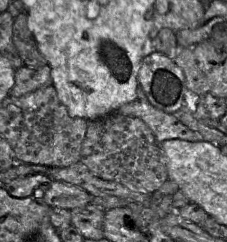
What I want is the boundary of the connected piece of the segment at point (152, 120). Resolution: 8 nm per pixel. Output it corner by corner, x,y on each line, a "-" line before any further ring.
140,86
136,98
122,105
117,113
141,119
150,128
158,144
170,139
192,142
203,140
197,132
190,130
175,115
154,107

